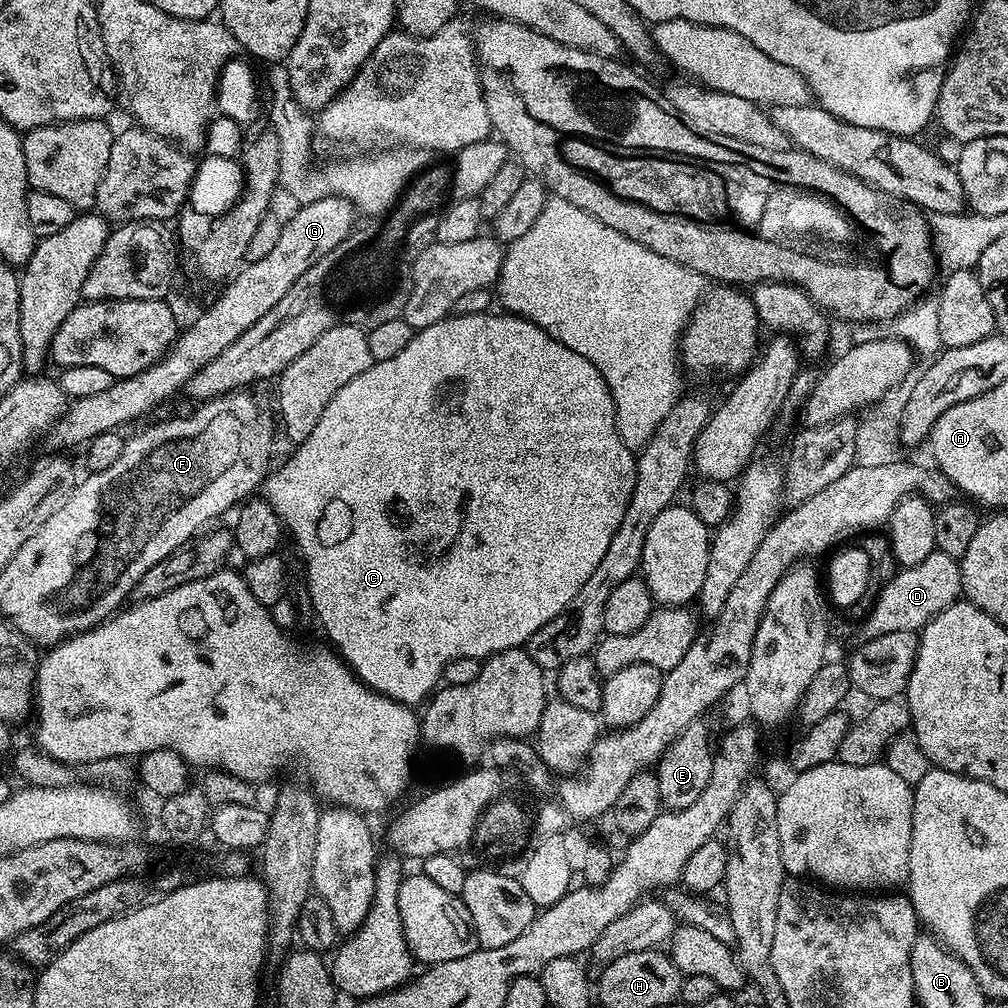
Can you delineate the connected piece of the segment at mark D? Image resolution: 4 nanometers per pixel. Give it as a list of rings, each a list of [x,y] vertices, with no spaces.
[[[931,552],[922,562],[918,562],[918,566],[900,568],[896,575],[886,582],[863,621],[863,639],[894,634],[894,630],[916,632],[925,624],[929,624],[942,610],[961,599],[963,590],[960,561],[950,558],[950,554]]]

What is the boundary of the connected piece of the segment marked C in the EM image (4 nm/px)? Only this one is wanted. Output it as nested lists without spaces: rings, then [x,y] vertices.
[[[496,310],[479,312],[478,314],[462,314],[457,316],[449,314],[444,319],[434,322],[430,326],[419,329],[413,335],[410,346],[402,350],[394,358],[375,361],[364,371],[358,374],[322,410],[322,418],[318,418],[318,426],[314,426],[314,434],[306,438],[306,442],[295,445],[292,457],[281,466],[280,469],[269,471],[263,485],[262,492],[266,497],[268,505],[280,515],[280,523],[285,529],[292,531],[292,536],[296,539],[296,544],[300,547],[300,552],[304,555],[304,568],[308,571],[308,596],[312,599],[312,608],[316,611],[316,616],[320,619],[320,624],[324,627],[324,632],[328,635],[327,643],[331,645],[335,652],[347,662],[352,673],[360,679],[367,688],[373,688],[375,692],[381,692],[383,696],[389,696],[391,700],[398,701],[399,704],[409,706],[423,705],[437,691],[441,683],[441,676],[444,667],[454,659],[470,658],[483,661],[492,655],[493,652],[505,652],[511,648],[518,648],[527,645],[529,638],[534,635],[546,622],[553,620],[558,614],[565,612],[570,606],[570,602],[586,586],[586,578],[598,570],[598,562],[602,562],[602,554],[606,554],[610,547],[610,538],[614,538],[614,530],[618,530],[618,522],[622,522],[622,514],[626,514],[626,506],[630,506],[630,494],[634,490],[634,452],[620,441],[620,435],[616,429],[616,413],[611,407],[600,408],[600,392],[602,396],[602,381],[600,372],[582,354],[570,350],[570,346],[562,346],[546,330],[539,328],[533,320],[527,316],[513,316],[503,314],[499,316]]]

